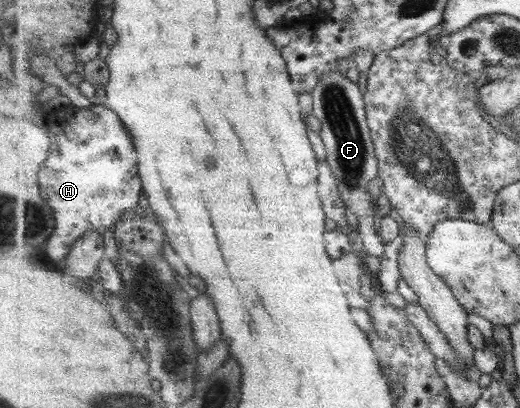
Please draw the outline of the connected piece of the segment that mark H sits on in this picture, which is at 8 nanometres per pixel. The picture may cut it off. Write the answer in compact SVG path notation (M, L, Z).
M71 104L71 111L75 113L71 125L55 127L53 115L47 120L46 128L53 145L39 175L42 196L54 209L56 221L56 230L39 255L62 271L66 271L65 260L81 237L91 231L105 233L125 211L139 203L144 193L138 152L119 115L106 105L80 108Z

